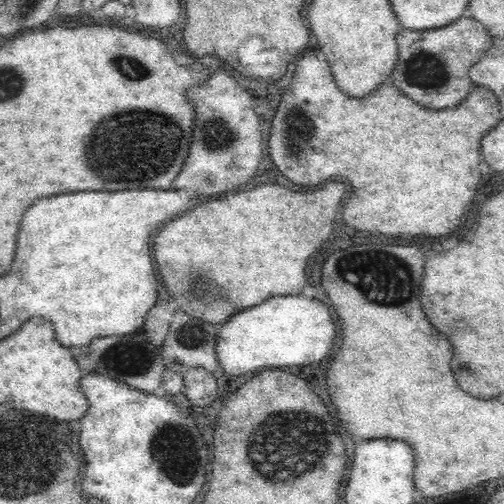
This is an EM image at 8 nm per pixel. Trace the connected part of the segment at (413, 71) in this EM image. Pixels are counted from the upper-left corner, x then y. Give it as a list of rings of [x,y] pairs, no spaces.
[[[458,18],[456,22],[428,32],[402,30],[398,36],[398,64],[392,72],[394,86],[408,98],[432,110],[455,107],[471,91],[469,70],[492,46],[494,37],[473,18]]]

